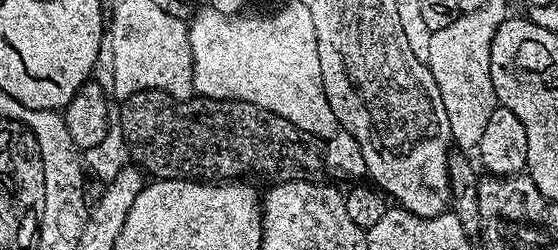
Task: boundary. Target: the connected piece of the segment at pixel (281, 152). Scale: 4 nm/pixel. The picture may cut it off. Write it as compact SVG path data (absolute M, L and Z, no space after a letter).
M139 91L134 95L129 95L127 98L123 100L124 108L120 111L120 123L118 123L118 129L120 132L124 134L124 140L126 141L126 145L128 146L128 153L131 159L131 162L135 164L137 168L143 169L149 176L152 174L151 178L153 180L157 179L191 179L193 181L240 181L245 177L252 177L248 175L261 175L264 179L272 179L268 181L275 181L280 185L300 185L305 181L316 181L319 175L323 176L325 174L324 170L324 143L320 138L314 133L306 133L302 129L298 129L298 125L290 125L290 121L286 121L282 117L278 117L274 113L270 113L270 109L262 109L258 105L254 105L253 103L247 103L246 101L238 101L237 99L205 99L203 97L193 97L190 99L181 99L178 100L173 95L168 95L165 91Z

